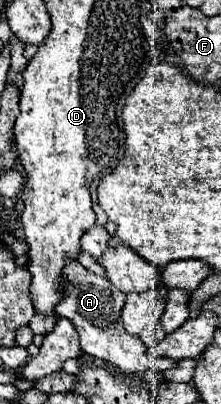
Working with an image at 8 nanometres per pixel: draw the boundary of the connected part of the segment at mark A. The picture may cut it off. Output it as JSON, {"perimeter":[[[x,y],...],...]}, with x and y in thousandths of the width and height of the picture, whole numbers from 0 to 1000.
{"perimeter":[[[339,644],[312,649],[285,673],[294,673],[312,703],[294,708],[294,743],[258,752],[249,772],[276,787],[303,787],[339,802],[357,837],[367,837],[367,866],[385,876],[457,886],[457,891],[529,906],[566,926],[665,921],[683,911],[701,911],[719,921],[756,921],[810,901],[810,891],[674,881],[665,856],[620,832],[593,832],[557,817],[548,767],[557,767],[566,728],[538,713],[520,713],[484,688],[457,688],[457,683],[385,668]]]}

